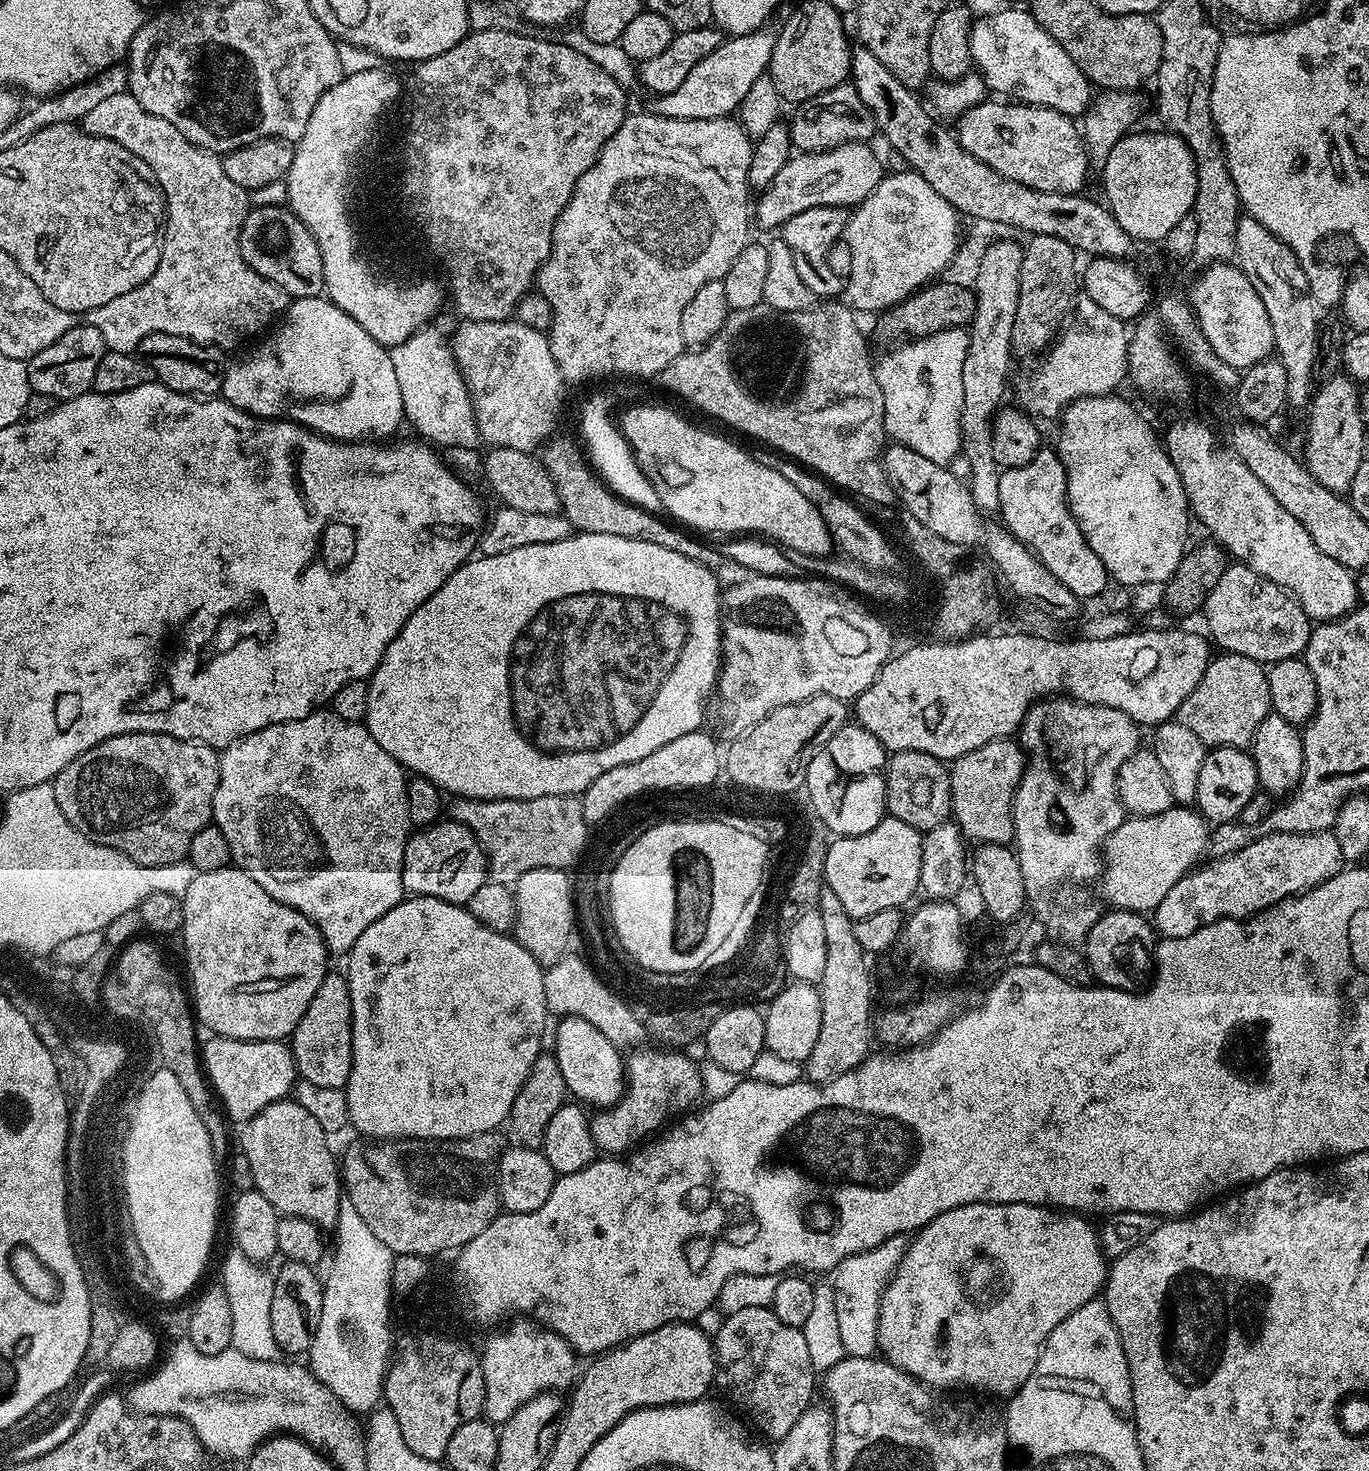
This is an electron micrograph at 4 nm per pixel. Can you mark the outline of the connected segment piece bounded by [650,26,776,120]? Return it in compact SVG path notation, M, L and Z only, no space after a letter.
M765 26L750 34L742 34L725 38L714 50L714 54L706 54L690 74L686 74L686 82L665 96L656 96L651 111L666 118L682 118L683 120L719 120L728 118L739 109L742 98L746 98L750 86L765 76L768 63L774 54L776 32Z

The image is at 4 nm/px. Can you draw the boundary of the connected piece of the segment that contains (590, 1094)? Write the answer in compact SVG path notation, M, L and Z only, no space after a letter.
M565 1016L559 1023L554 1055L558 1066L562 1066L568 1092L585 1105L593 1104L593 1109L611 1108L624 1097L626 1087L626 1060L620 1057L621 1049L585 1018Z

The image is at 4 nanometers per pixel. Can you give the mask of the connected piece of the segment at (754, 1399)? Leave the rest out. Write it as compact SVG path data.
M750 1306L750 1310L730 1312L723 1317L714 1347L718 1380L724 1383L725 1394L752 1415L755 1431L761 1437L769 1436L772 1442L786 1438L794 1422L813 1403L812 1391L818 1388L818 1371L811 1364L801 1329L778 1322L771 1308Z

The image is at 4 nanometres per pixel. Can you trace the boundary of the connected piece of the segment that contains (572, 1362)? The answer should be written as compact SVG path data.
M516 1318L512 1322L509 1328L496 1330L501 1332L494 1333L482 1351L483 1415L497 1426L503 1426L522 1405L530 1402L530 1398L543 1392L567 1389L577 1375L578 1353L561 1336L528 1318Z

